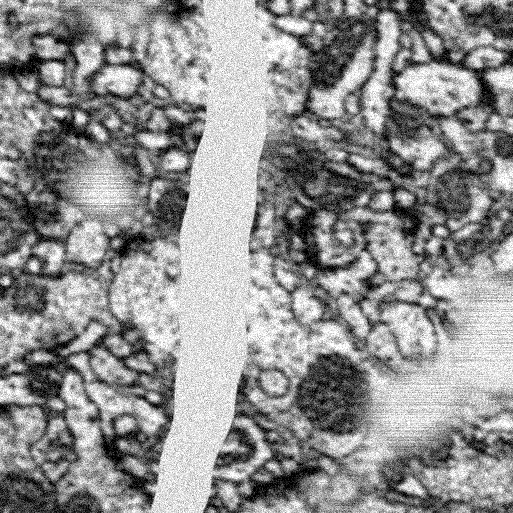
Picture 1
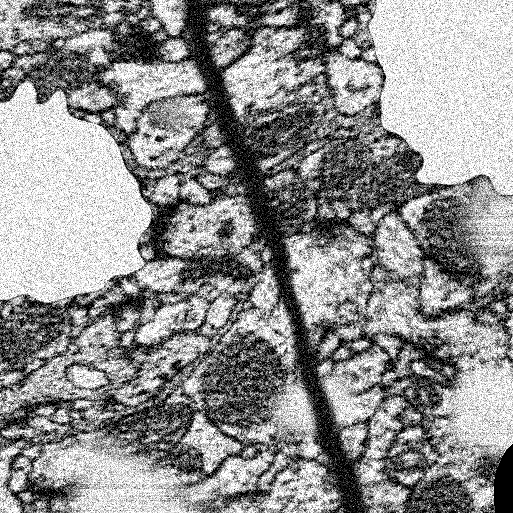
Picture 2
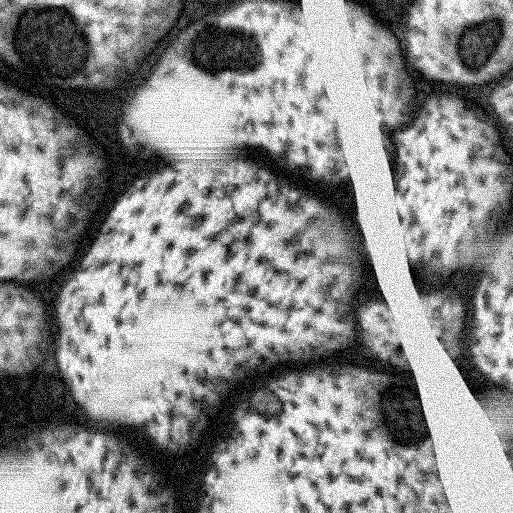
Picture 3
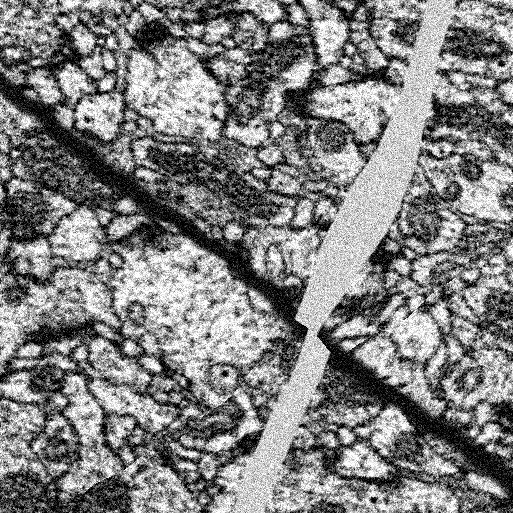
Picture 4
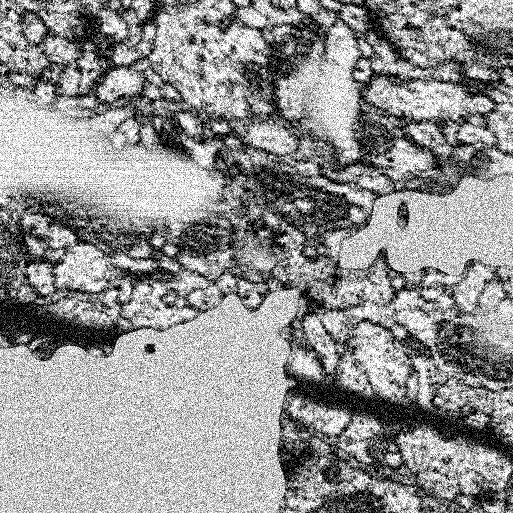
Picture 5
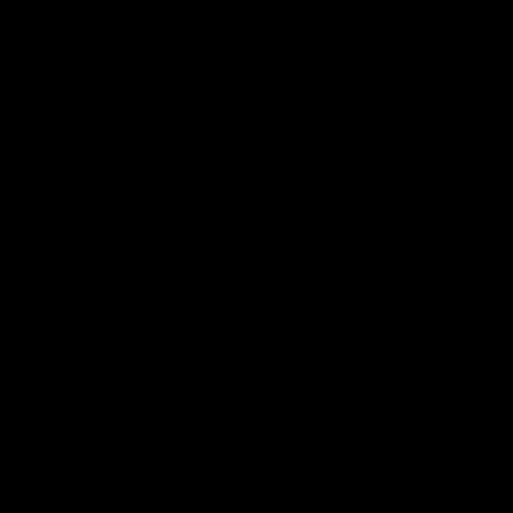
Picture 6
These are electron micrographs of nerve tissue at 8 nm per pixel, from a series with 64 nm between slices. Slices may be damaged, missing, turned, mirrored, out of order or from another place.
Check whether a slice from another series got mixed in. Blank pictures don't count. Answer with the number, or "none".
3

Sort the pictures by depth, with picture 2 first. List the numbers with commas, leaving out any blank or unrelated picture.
2, 4, 1, 5

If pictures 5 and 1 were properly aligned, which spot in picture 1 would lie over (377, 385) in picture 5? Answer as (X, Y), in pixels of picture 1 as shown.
(408, 353)

